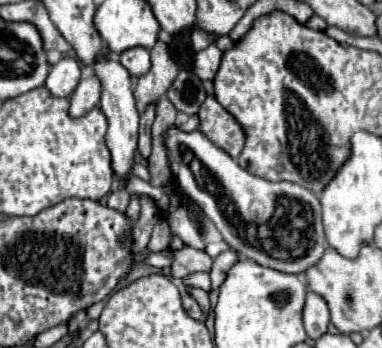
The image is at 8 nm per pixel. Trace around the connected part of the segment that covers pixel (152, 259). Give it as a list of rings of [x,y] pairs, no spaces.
[[[162,251],[149,254],[147,258],[149,265],[162,268],[162,266],[171,266],[171,258],[168,251]]]

